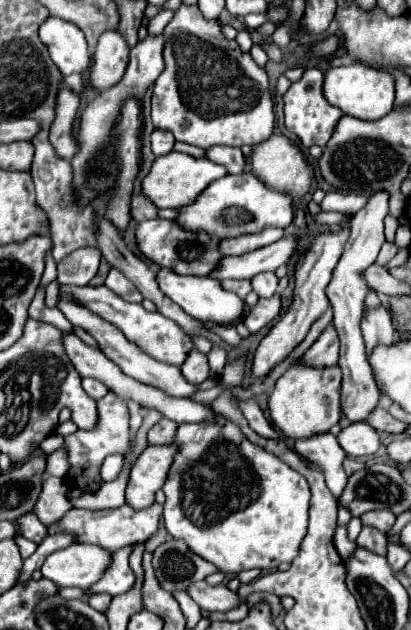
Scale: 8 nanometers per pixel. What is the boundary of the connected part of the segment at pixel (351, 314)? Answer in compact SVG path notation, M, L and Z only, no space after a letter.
M374 193L366 207L352 215L350 221L350 237L344 245L344 253L338 265L332 271L332 279L326 287L326 295L330 299L334 311L334 327L340 337L340 369L342 369L342 387L340 387L340 407L350 423L366 421L366 417L378 407L380 391L376 383L372 383L372 369L366 361L364 339L360 333L360 319L364 313L364 297L368 293L368 285L364 281L364 271L376 261L380 247L384 245L384 217L388 215L388 193Z

